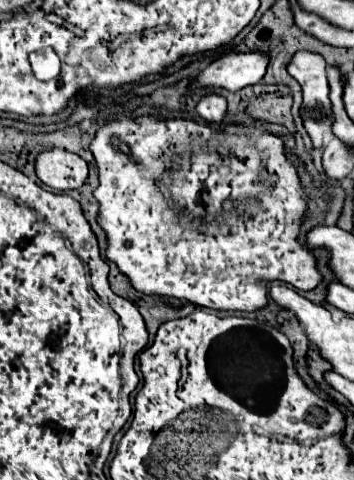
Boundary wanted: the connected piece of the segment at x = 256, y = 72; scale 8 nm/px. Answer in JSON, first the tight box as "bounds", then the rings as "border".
{"bounds":[193,51,269,91],"border":[[[261,51],[227,53],[215,59],[199,77],[193,81],[193,89],[219,87],[227,91],[239,91],[247,85],[255,85],[265,77],[269,57]]]}

